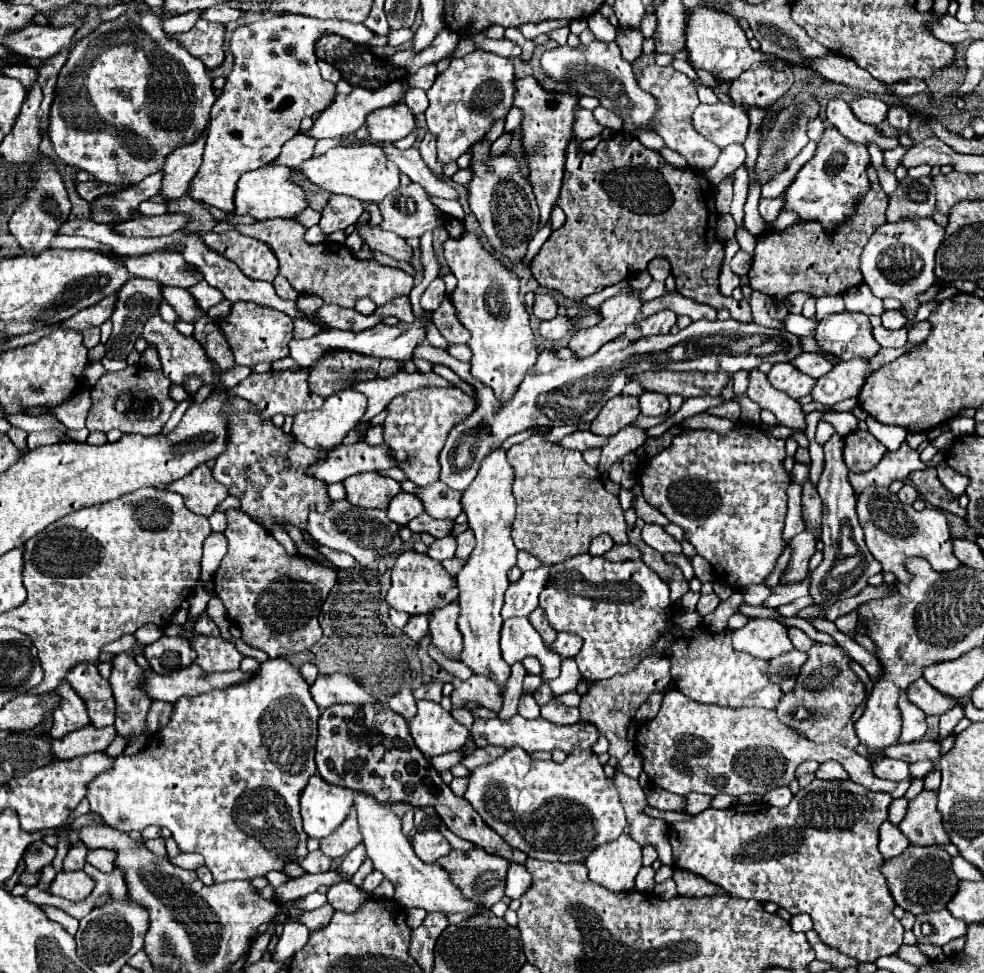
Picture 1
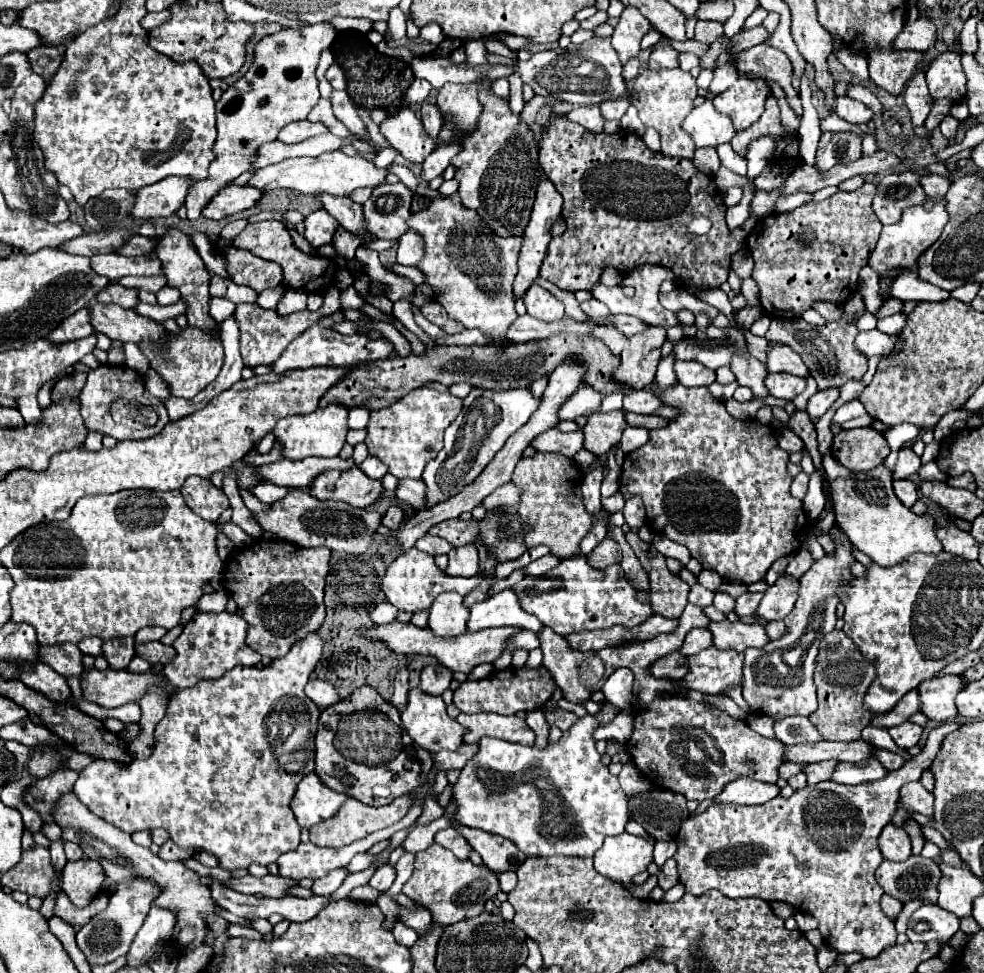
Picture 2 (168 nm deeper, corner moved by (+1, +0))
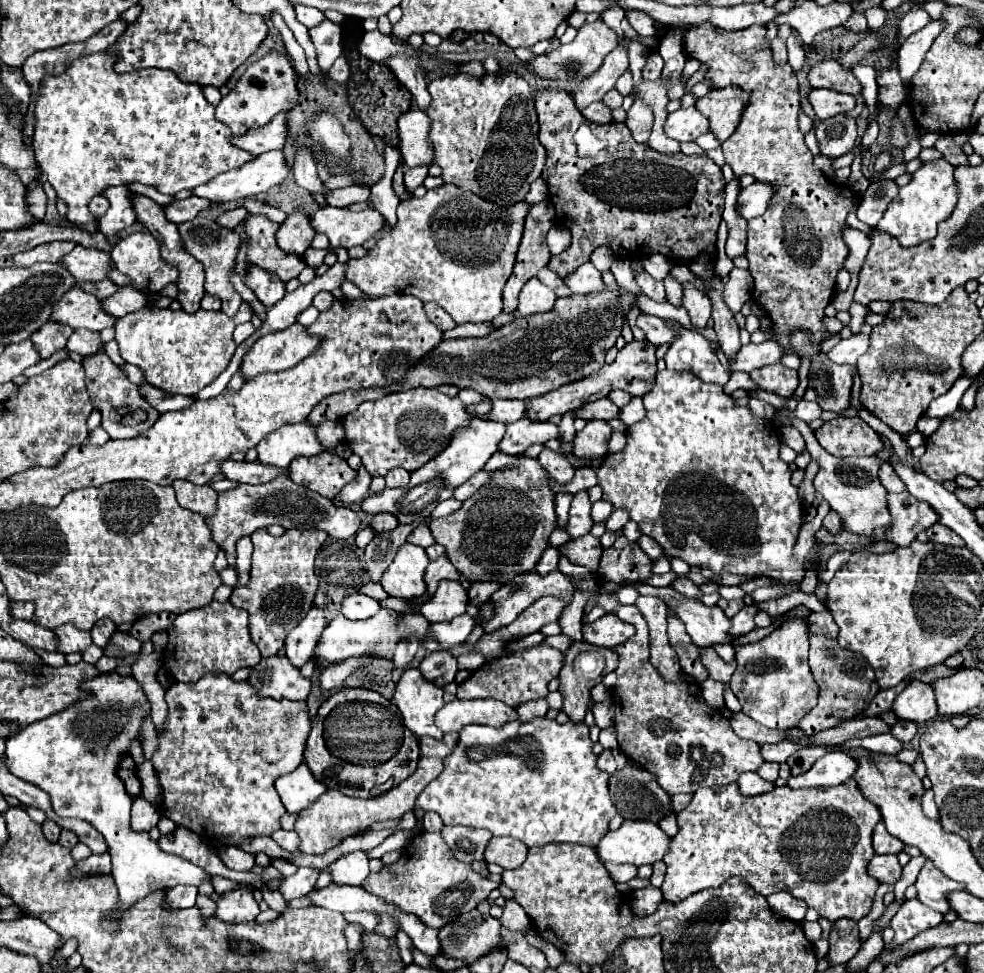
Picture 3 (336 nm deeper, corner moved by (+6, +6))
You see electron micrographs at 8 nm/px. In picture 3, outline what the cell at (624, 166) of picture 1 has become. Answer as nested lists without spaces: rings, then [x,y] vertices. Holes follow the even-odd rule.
[[[537,91],[535,95],[535,111],[539,115],[539,141],[541,145],[545,147],[547,151],[547,161],[545,161],[545,169],[543,169],[543,181],[547,183],[549,187],[549,199],[551,203],[555,205],[557,209],[557,225],[563,225],[565,229],[571,231],[573,239],[571,239],[571,245],[569,249],[565,249],[563,253],[559,255],[553,255],[547,263],[549,269],[553,269],[561,279],[565,279],[569,273],[573,273],[579,265],[587,263],[589,261],[589,255],[605,245],[609,247],[615,255],[621,253],[621,259],[631,259],[633,255],[637,259],[647,259],[649,255],[653,253],[661,253],[665,255],[671,263],[677,263],[677,265],[691,265],[693,261],[697,261],[703,253],[717,253],[717,229],[719,229],[719,223],[721,223],[721,213],[723,213],[723,201],[725,201],[725,179],[723,179],[723,173],[721,169],[709,159],[709,157],[697,157],[697,155],[685,155],[685,153],[675,153],[675,155],[665,155],[665,153],[657,153],[653,149],[649,149],[649,145],[645,143],[637,143],[631,135],[631,131],[627,129],[625,123],[613,123],[613,125],[595,125],[595,123],[589,123],[585,121],[585,117],[579,113],[579,109],[575,107],[575,101],[569,93],[565,91]],[[685,217],[695,217],[697,223],[695,227],[687,229],[685,227]]]

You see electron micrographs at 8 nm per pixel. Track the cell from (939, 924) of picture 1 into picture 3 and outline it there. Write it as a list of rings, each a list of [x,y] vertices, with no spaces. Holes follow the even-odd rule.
[[[907,899],[891,919],[891,927],[895,929],[895,941],[891,945],[899,945],[901,941],[907,941],[925,929],[931,929],[941,921],[943,913],[929,909],[919,899]]]

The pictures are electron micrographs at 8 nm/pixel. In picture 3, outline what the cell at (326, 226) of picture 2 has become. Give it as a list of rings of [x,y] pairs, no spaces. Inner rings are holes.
[[[291,213],[285,219],[285,223],[281,223],[277,231],[277,241],[281,249],[303,255],[303,251],[311,245],[313,235],[315,235],[315,229],[311,227],[309,217],[305,213]]]

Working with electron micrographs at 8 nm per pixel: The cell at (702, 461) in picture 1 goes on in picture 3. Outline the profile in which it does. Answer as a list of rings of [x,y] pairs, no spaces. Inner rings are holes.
[[[667,369],[657,371],[653,389],[643,395],[643,405],[647,409],[647,417],[627,429],[625,449],[619,451],[619,453],[609,453],[605,463],[597,469],[599,485],[603,489],[603,499],[611,501],[615,505],[615,509],[619,509],[619,507],[627,509],[631,513],[631,519],[637,521],[639,531],[643,535],[653,537],[665,549],[665,555],[681,557],[685,563],[701,567],[701,569],[711,569],[715,575],[723,575],[723,573],[757,575],[757,573],[761,573],[761,575],[769,575],[769,577],[779,579],[779,583],[789,583],[789,581],[801,583],[801,579],[805,575],[805,565],[793,559],[791,549],[793,549],[797,533],[803,525],[803,503],[799,499],[797,487],[791,485],[789,465],[785,461],[781,461],[781,457],[779,457],[781,439],[779,439],[777,429],[773,427],[773,423],[769,419],[755,417],[747,407],[735,405],[733,399],[723,393],[721,385],[705,383],[699,377],[695,377],[693,373],[673,373],[673,371],[667,371]]]

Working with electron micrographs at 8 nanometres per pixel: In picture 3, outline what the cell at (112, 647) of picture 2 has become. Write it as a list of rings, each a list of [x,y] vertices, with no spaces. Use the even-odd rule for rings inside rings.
[[[105,619],[105,621],[99,621],[93,629],[91,629],[91,637],[93,637],[93,643],[97,645],[97,647],[101,647],[101,649],[105,649],[107,647],[107,643],[109,643],[109,639],[111,639],[111,635],[117,631],[117,625],[113,623],[113,621],[109,621],[109,619]]]

